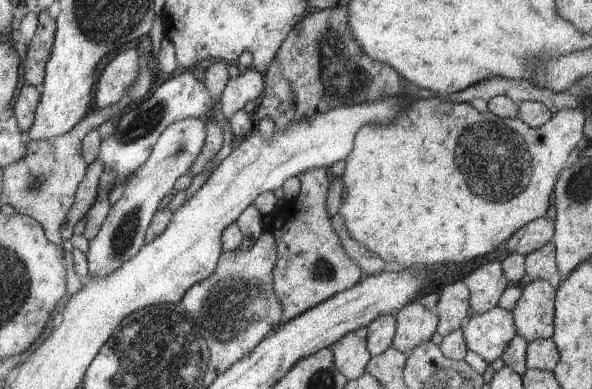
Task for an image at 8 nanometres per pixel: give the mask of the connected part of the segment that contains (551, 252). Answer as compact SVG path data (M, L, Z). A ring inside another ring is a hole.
M547 242L545 246L525 256L525 273L530 279L550 280L558 289L564 281L556 263L556 251L553 242Z

